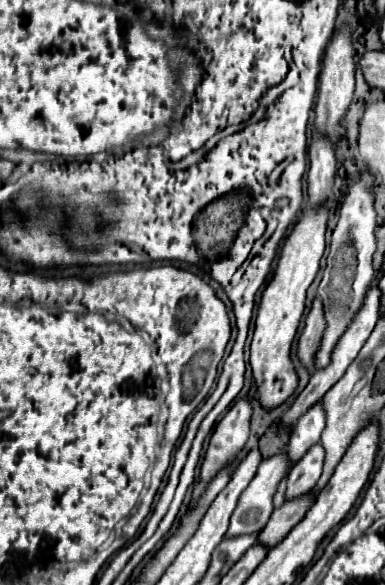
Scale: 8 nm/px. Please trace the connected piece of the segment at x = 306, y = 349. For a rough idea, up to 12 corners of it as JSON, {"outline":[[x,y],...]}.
{"outline":[[316,298],[298,340],[298,358],[312,368],[326,322]]}

